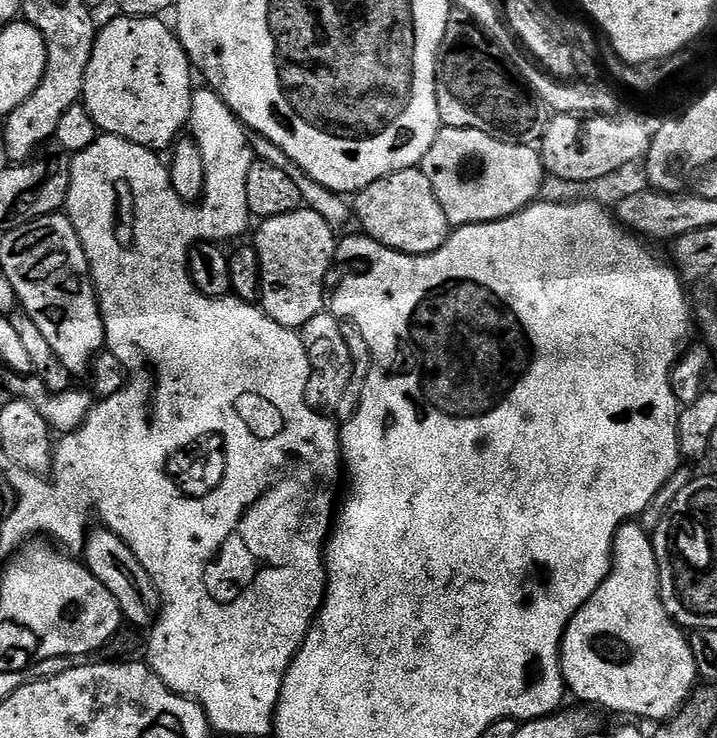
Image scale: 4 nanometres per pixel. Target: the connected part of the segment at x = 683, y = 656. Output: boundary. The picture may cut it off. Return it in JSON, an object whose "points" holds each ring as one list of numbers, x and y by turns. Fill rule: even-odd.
{"points":[[639,522,623,524,616,531,616,539,612,541,612,568,608,571,608,576,602,582,602,586,598,586,598,590,594,590,591,598,579,608,574,614,574,618,570,618,570,622,564,628,564,640,560,643,560,665,562,666,562,674,564,675,567,691,571,695,573,692,580,699,577,701,583,702,588,706,595,706,597,709,609,708,612,712,625,712,628,715,625,717,628,718,641,716,644,720,667,722,683,708,688,697,692,695,697,687,698,673,696,671,696,663,694,662,694,654,688,645,688,636,685,629,677,624,670,613,664,609,664,603,660,597,660,567,656,561,656,551,652,545,651,535,644,530]]}

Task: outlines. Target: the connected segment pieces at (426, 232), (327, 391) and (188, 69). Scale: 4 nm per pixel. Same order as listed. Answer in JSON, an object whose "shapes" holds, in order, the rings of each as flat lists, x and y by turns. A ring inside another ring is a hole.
{"shapes":[[[419,167,398,170,366,186,354,196,354,216,365,233,379,244,405,252,407,256,428,256,447,242,450,225,442,202,430,186,430,178]],[[325,310,319,312,299,329,300,341,308,356,309,375,305,381,304,397,310,410,320,416,335,415,353,374,353,362,348,345,342,336,341,321,335,313]],[[123,14,96,33,90,66,86,66,82,103,86,110,90,110,90,118,94,118,101,133,121,136,143,148,167,149,183,133,180,131,184,123,192,116,192,76,192,62,173,29,164,26,154,16]]]}

